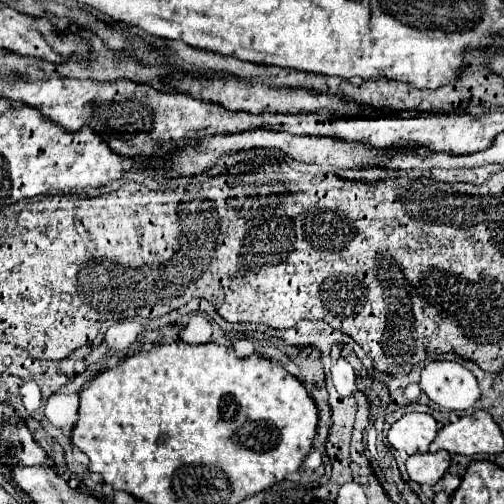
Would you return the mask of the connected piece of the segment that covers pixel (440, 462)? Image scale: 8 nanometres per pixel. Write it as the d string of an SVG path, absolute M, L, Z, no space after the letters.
M447 451L411 455L407 459L407 473L415 483L433 487L437 481L443 479L449 465L451 465L451 455Z

